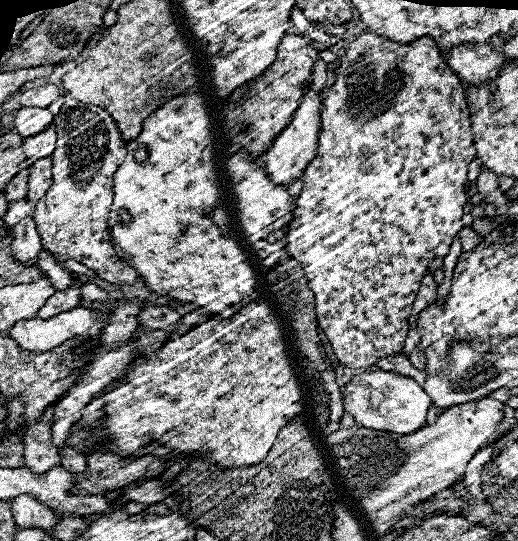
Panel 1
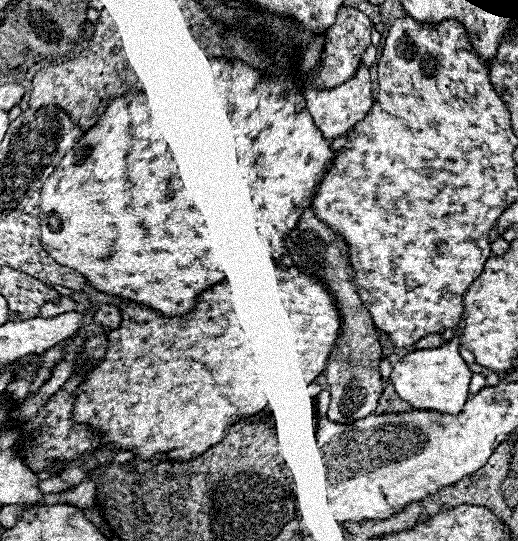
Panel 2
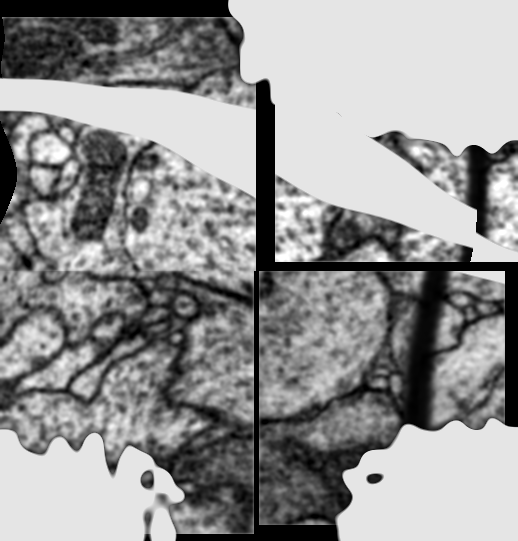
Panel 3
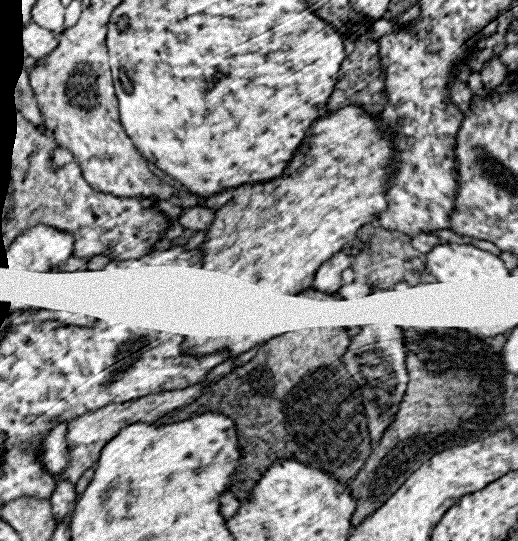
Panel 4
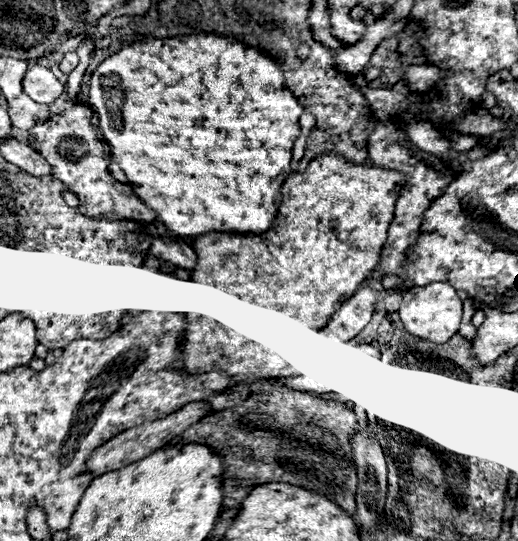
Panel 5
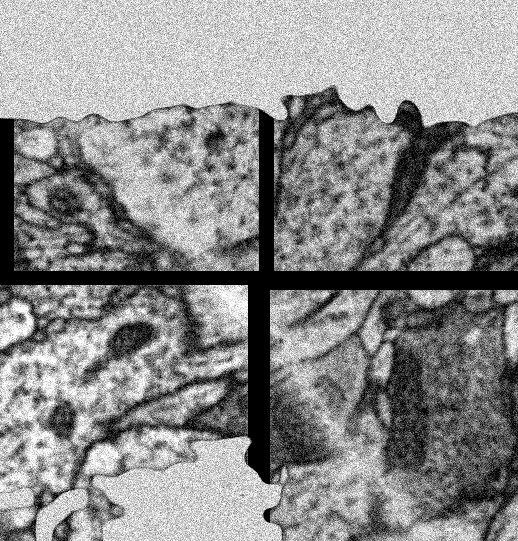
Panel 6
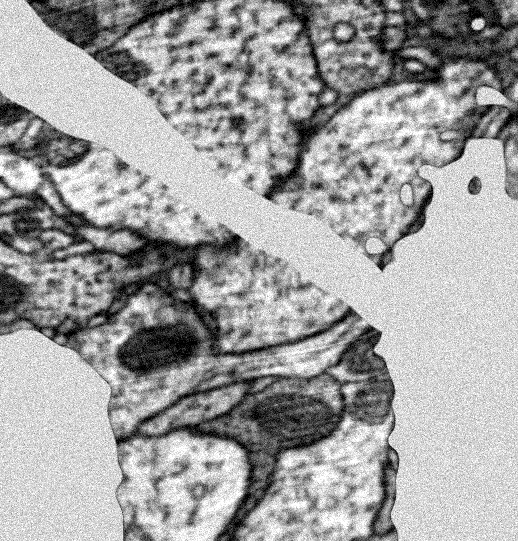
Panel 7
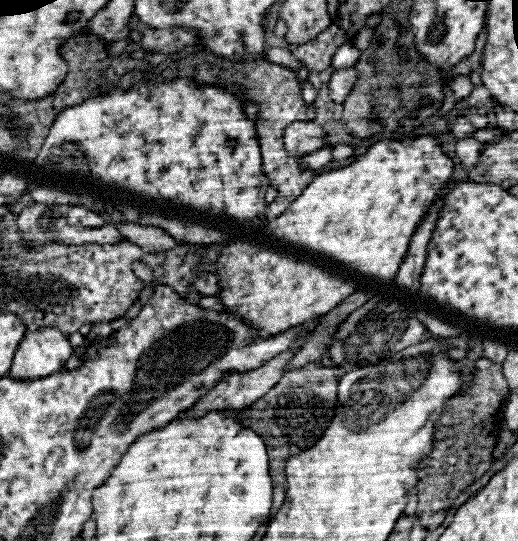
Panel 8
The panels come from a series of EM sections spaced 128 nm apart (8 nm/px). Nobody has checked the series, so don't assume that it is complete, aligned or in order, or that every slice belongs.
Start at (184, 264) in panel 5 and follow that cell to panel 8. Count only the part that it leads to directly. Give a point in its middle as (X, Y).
(207, 284)

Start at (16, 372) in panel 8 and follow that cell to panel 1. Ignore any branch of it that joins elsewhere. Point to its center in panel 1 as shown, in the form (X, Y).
(1, 309)

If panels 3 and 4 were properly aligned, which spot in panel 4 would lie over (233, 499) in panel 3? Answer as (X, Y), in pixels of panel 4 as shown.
(209, 439)

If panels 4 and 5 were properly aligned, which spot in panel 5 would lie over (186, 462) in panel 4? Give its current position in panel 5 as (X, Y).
(155, 514)

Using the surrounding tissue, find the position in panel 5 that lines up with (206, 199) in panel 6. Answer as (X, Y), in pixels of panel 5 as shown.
(207, 183)

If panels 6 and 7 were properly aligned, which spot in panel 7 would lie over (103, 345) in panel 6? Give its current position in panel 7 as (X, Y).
(106, 356)

